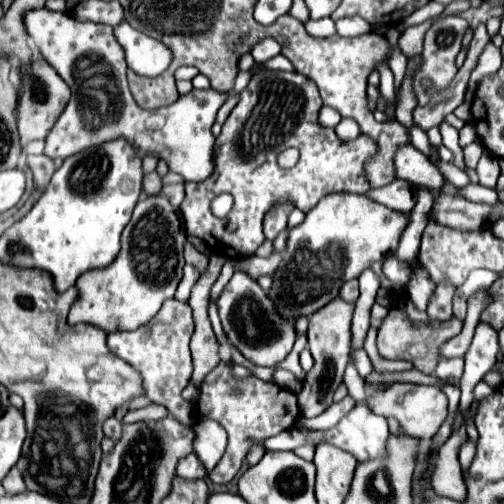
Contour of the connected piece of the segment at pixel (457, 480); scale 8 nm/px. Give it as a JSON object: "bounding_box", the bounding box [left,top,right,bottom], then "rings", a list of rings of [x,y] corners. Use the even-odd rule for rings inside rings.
{"bounding_box":[430,424,466,500],"rings":[[[462,424],[462,428],[456,430],[440,448],[440,454],[430,478],[430,486],[434,488],[436,494],[448,496],[454,500],[466,498],[466,486],[462,480],[462,468],[458,462],[458,446],[464,442],[464,438],[466,438],[466,430]]]}

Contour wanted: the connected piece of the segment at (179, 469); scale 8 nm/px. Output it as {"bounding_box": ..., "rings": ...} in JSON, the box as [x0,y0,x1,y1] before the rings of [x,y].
{"bounding_box":[176,452,206,478],"rings":[[[192,452],[184,458],[178,460],[178,466],[176,466],[176,474],[182,476],[182,478],[204,478],[206,476],[206,468],[204,464],[198,460],[198,456]]]}

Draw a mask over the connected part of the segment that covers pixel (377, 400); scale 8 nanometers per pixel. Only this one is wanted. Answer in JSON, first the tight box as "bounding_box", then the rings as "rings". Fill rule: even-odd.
{"bounding_box":[366,382,448,440],"rings":[[[396,382],[386,392],[374,394],[366,400],[366,404],[372,408],[372,412],[388,418],[394,416],[400,422],[400,428],[414,438],[430,440],[442,422],[448,416],[448,398],[438,386],[422,386],[422,384],[408,384],[408,382]]]}

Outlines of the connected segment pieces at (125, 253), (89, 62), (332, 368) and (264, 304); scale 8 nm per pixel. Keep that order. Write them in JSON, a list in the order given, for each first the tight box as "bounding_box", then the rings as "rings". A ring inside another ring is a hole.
[{"bounding_box":[68,194,186,332],"rings":[[[162,194],[142,198],[134,208],[132,220],[122,232],[122,250],[118,254],[118,260],[114,260],[104,270],[90,270],[78,278],[76,282],[78,298],[76,298],[76,304],[72,304],[70,308],[68,324],[72,326],[92,324],[106,332],[124,332],[124,330],[136,330],[146,322],[150,322],[160,310],[162,302],[166,298],[172,298],[178,288],[178,282],[182,278],[182,268],[184,268],[184,256],[182,256],[184,244],[186,244],[186,232],[182,228],[182,220],[178,212],[168,204],[168,200]]]},{"bounding_box":[24,8,228,182],"rings":[[[46,8],[28,12],[24,22],[44,60],[72,90],[66,110],[46,138],[44,154],[48,158],[62,162],[84,148],[100,146],[124,136],[126,142],[136,148],[140,158],[152,154],[156,160],[164,160],[168,168],[186,182],[200,182],[212,172],[214,136],[210,128],[228,94],[214,92],[212,88],[190,90],[170,106],[144,110],[134,102],[128,90],[124,50],[116,42],[112,26],[80,22],[70,12],[50,12]]]},{"bounding_box":[298,300,354,418],"rings":[[[332,300],[318,312],[310,316],[310,326],[308,326],[308,344],[310,352],[314,358],[314,368],[306,374],[304,380],[304,390],[298,394],[298,406],[300,414],[306,418],[314,418],[322,414],[328,406],[334,402],[334,392],[338,384],[342,382],[344,368],[350,360],[350,322],[354,314],[354,304],[348,304],[344,300]]]},{"bounding_box":[218,272,296,366],"rings":[[[234,272],[228,286],[222,290],[222,294],[218,298],[218,308],[220,308],[220,320],[222,320],[222,328],[228,336],[228,342],[234,348],[238,348],[244,354],[244,358],[248,358],[252,364],[276,366],[290,354],[290,350],[296,342],[294,322],[282,318],[276,312],[274,302],[268,300],[268,296],[266,296],[266,292],[262,292],[260,284],[254,278],[250,278],[248,274]]]}]

